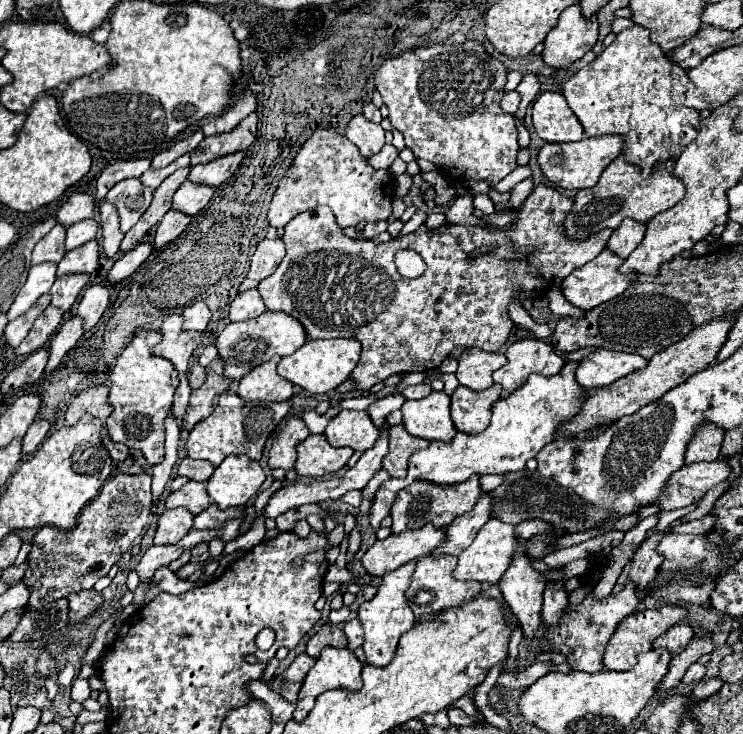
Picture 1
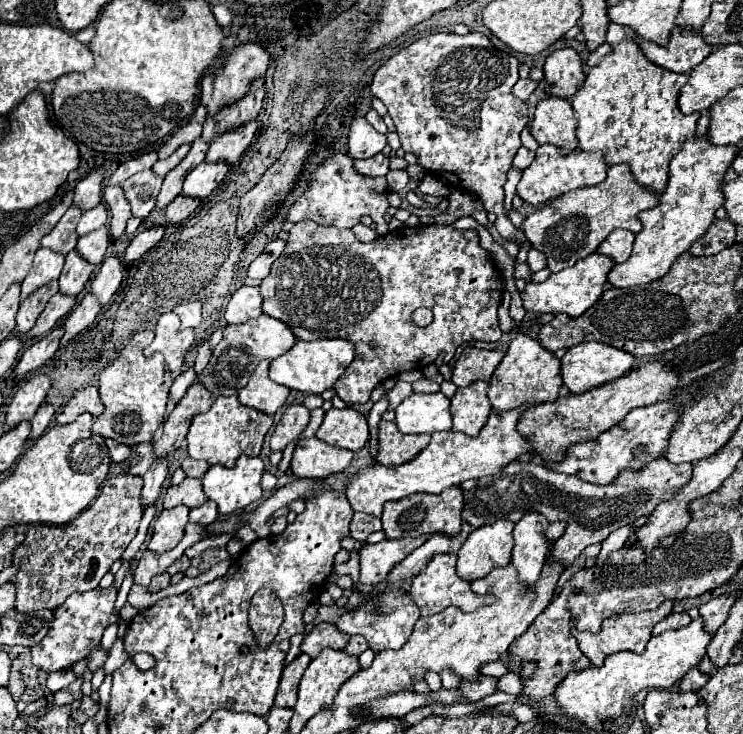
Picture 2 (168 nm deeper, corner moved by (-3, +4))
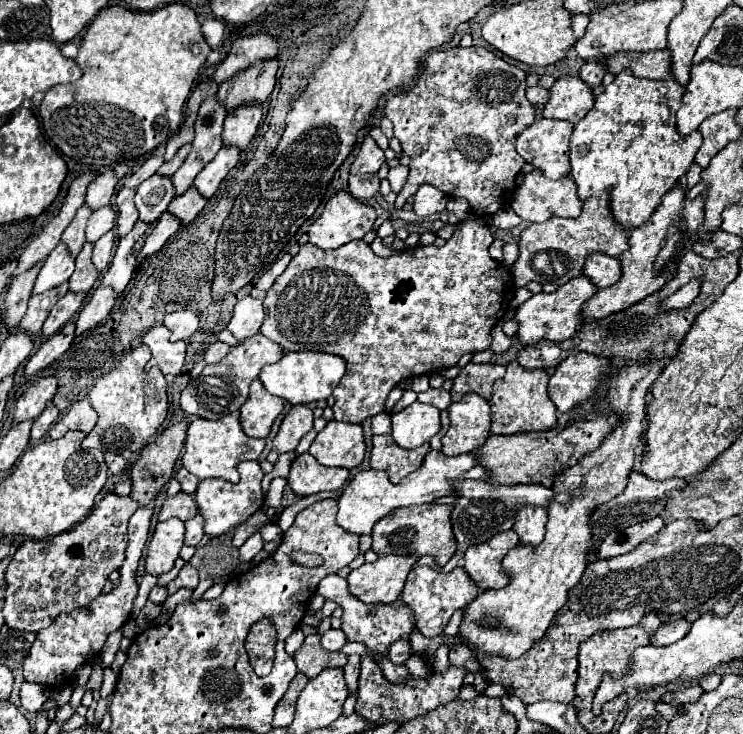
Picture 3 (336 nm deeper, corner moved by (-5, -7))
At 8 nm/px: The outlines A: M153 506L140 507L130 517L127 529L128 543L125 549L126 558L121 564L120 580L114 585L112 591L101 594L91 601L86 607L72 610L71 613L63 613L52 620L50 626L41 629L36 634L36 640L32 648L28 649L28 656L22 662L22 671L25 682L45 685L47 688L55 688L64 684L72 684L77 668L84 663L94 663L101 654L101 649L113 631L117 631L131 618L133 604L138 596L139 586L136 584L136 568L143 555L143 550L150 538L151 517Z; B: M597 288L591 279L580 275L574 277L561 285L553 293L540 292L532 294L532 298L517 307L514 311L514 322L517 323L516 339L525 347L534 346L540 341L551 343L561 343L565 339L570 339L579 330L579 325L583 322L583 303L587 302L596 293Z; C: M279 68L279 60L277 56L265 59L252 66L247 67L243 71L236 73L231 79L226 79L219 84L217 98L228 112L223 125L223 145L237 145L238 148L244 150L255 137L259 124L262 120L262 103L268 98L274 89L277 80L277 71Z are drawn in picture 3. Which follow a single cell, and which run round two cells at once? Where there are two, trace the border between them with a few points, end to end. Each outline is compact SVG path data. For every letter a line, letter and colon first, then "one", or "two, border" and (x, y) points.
A: one
B: one
C: two, border (261, 104), (256, 101), (242, 103), (228, 113)

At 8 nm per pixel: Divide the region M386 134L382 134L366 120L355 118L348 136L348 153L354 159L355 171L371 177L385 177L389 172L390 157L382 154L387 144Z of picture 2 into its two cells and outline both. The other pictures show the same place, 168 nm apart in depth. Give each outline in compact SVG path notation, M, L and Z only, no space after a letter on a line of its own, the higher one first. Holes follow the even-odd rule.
M365 117L355 118L350 126L347 152L352 159L371 158L382 152L387 144L386 138L386 134L375 130Z
M380 152L371 158L354 159L354 168L364 176L385 177L389 172L389 162L390 157Z

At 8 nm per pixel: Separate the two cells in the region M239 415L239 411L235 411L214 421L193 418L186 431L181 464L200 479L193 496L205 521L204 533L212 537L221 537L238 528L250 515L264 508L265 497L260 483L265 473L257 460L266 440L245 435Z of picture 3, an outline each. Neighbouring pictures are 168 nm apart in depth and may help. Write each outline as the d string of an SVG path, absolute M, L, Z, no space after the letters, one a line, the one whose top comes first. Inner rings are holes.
M235 411L214 421L201 417L190 419L183 445L182 468L200 480L222 478L238 484L237 465L241 461L258 460L266 444L265 439L255 439L244 434L239 415L239 411Z
M257 460L241 461L237 465L239 483L233 484L222 478L200 480L193 493L199 514L204 518L204 533L212 537L221 537L233 528L238 528L250 515L264 508L264 494L260 483L264 474Z

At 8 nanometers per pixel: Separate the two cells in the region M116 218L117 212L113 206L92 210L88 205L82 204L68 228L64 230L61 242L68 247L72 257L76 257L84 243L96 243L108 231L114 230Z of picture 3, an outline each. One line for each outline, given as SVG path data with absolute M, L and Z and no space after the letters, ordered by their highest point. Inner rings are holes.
M82 204L82 207L78 209L74 219L68 228L64 230L61 237L61 242L68 247L72 257L76 257L80 254L82 246L86 243L85 230L87 227L87 221L90 215L92 215L93 210L86 204Z
M105 206L93 210L87 221L85 230L86 241L96 243L108 231L114 230L116 218L117 212L113 206Z

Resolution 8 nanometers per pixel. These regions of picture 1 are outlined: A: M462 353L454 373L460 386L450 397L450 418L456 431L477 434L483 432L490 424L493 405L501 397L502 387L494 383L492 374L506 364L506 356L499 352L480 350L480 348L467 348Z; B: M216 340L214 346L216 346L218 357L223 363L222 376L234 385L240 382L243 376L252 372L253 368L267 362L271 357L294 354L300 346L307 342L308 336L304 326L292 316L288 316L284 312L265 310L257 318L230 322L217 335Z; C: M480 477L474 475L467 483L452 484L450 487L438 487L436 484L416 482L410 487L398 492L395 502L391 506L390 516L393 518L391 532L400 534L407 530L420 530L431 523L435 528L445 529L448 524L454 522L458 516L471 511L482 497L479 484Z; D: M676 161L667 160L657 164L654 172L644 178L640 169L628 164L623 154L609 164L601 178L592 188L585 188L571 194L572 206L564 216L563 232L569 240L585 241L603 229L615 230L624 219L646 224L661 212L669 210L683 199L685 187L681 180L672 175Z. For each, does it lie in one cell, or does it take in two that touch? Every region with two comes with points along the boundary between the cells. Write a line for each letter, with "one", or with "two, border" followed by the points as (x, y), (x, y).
A: two, border (493, 382), (490, 386), (480, 390), (460, 385)
B: one
C: one
D: one

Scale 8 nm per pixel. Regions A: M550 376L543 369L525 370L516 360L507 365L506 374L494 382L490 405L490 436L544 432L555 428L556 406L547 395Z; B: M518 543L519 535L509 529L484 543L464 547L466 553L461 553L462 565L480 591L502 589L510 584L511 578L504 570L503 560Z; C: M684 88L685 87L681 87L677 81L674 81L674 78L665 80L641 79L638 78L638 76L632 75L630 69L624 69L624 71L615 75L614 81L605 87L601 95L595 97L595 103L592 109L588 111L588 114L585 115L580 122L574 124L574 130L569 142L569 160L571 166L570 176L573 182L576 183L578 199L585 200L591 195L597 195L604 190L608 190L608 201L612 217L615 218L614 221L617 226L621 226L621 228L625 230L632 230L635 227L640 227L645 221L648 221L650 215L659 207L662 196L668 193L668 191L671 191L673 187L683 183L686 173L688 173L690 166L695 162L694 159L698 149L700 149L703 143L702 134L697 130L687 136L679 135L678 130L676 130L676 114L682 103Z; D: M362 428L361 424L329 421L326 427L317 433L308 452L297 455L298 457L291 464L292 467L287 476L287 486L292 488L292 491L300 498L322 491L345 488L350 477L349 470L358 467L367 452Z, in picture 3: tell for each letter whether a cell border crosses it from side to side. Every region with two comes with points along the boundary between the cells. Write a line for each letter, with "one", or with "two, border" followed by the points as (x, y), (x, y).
A: one
B: one
C: one
D: two, border (306, 452), (309, 452), (324, 466), (339, 466), (348, 470)

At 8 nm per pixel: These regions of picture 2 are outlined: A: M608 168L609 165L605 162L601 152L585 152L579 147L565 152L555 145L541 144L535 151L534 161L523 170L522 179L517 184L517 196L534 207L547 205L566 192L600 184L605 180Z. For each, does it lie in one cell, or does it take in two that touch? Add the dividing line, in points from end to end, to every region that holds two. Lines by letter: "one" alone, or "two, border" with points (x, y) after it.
A: one

